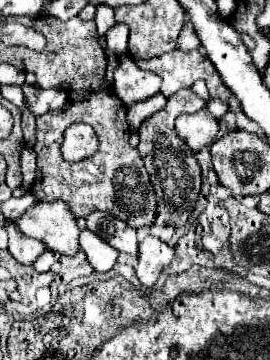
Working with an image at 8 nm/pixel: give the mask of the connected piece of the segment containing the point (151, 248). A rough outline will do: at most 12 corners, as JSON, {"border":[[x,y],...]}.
{"border":[[160,238],[138,244],[134,268],[142,286],[150,288],[174,250]]}

